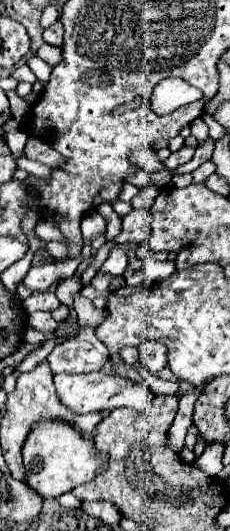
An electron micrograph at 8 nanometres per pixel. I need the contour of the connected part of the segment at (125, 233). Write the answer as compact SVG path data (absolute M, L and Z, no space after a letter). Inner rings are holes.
M146 208L132 210L122 218L122 232L116 236L118 244L128 240L134 240L134 242L146 240L150 236L150 224L152 224L152 216Z

